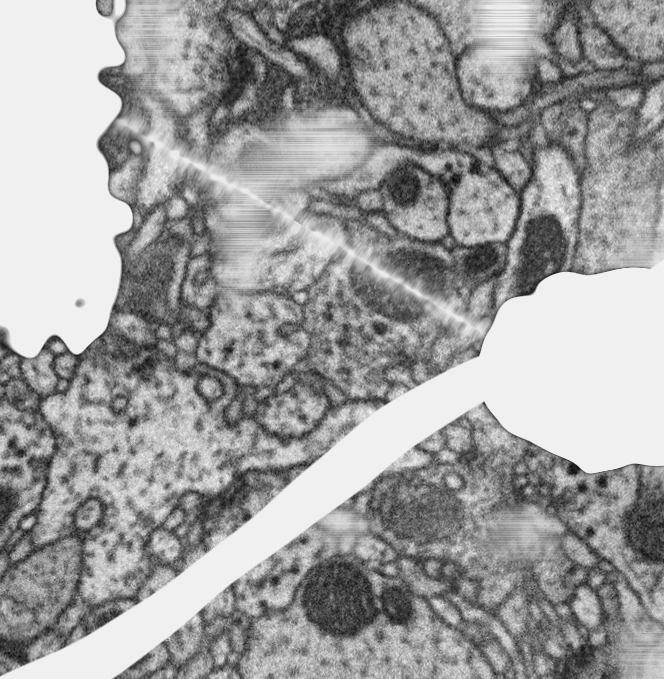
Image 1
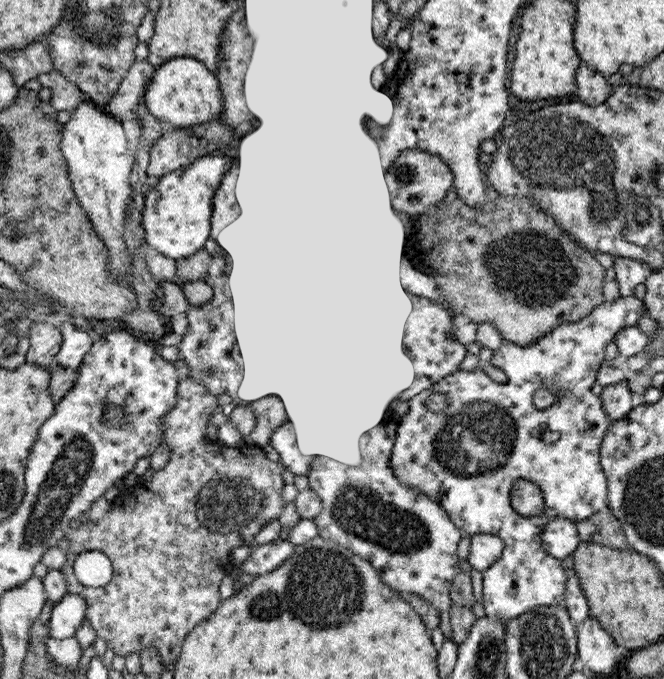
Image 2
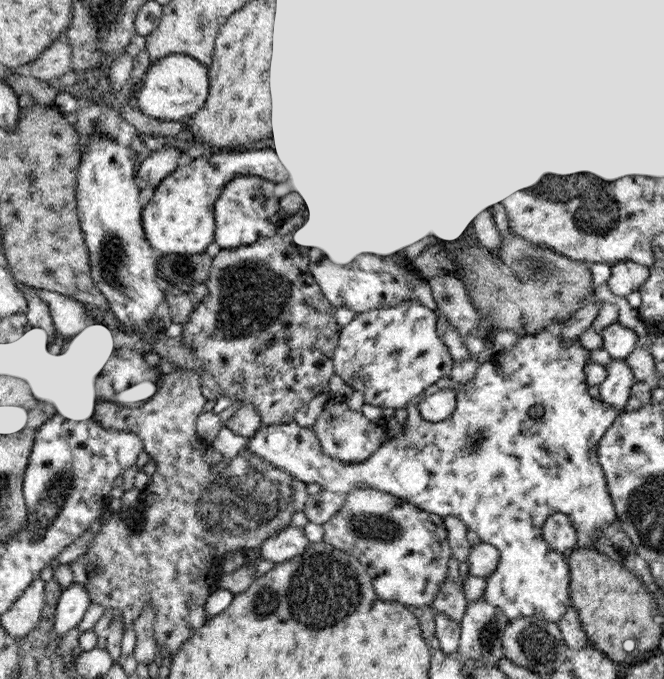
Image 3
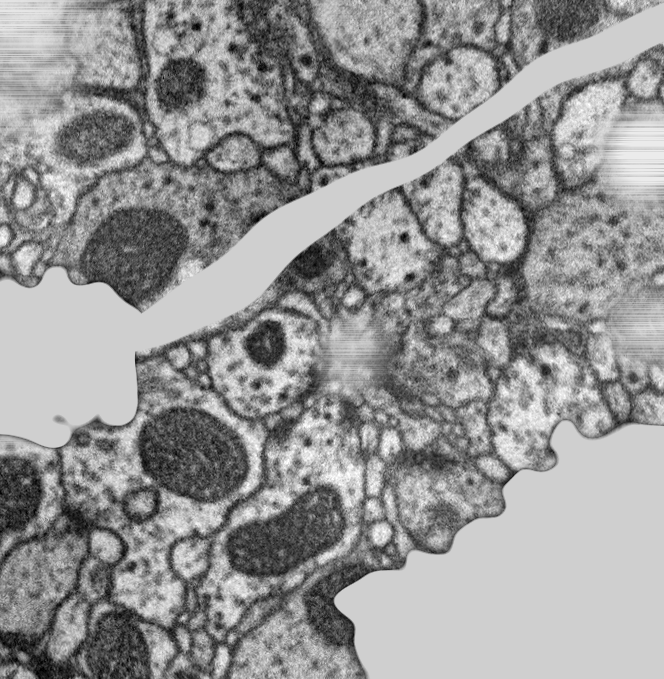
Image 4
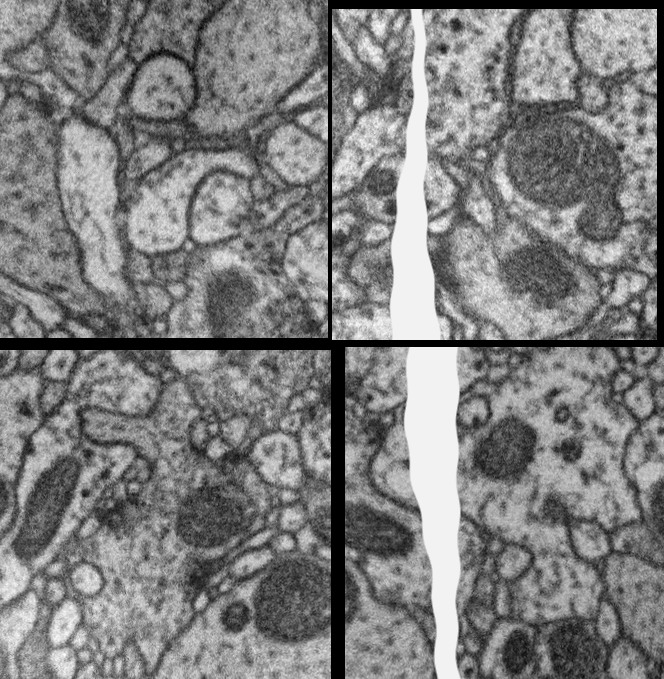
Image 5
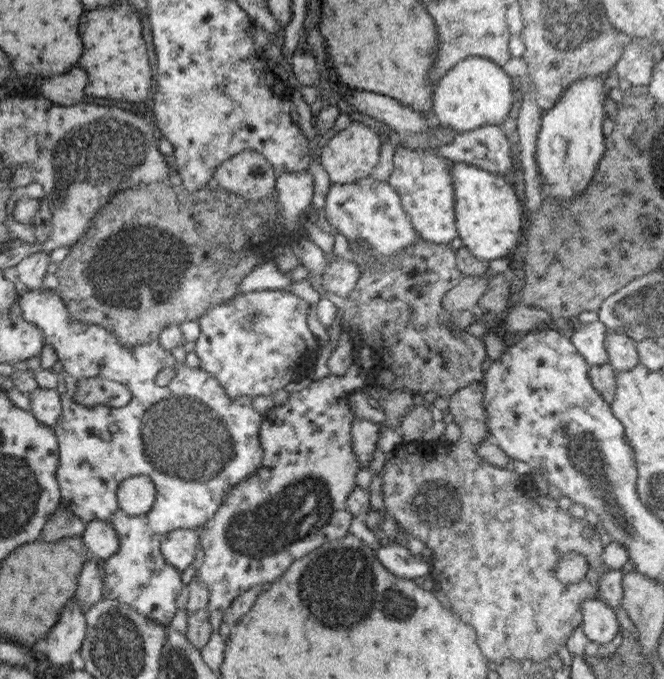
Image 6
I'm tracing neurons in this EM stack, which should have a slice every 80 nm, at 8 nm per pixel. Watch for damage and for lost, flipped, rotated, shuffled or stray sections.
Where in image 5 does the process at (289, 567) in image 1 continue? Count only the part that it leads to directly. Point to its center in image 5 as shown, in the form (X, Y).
(409, 555)

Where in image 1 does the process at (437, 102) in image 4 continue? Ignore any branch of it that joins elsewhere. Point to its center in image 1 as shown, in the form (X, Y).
(489, 78)

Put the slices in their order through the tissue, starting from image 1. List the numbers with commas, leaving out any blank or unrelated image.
1, 3, 5, 2, 6, 4

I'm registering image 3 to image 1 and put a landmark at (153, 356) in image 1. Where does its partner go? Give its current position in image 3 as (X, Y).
(496, 370)

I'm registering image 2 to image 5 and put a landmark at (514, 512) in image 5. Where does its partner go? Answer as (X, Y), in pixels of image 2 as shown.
(484, 505)

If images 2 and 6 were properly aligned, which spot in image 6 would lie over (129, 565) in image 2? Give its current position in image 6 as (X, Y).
(534, 565)

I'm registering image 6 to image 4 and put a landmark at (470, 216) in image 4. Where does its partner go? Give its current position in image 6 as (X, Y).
(466, 210)

